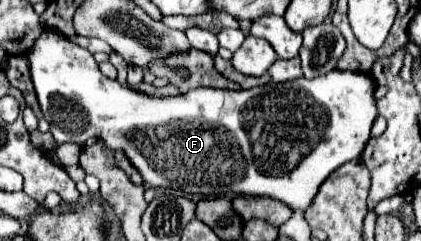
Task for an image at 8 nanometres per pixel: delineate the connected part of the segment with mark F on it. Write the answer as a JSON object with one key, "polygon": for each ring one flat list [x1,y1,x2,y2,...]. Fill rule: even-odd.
{"polygon":[[43,30,25,56,29,60,41,112,51,124,51,134,57,142,55,146,63,142,83,146,87,138,97,136,109,148,123,150,131,164,141,172,145,184,153,188,177,188,205,196,221,196,229,192,269,196,285,202,293,210,305,210,321,182,333,170,361,156,377,118,375,80,365,72,333,70,311,80,297,78,281,84,269,82,265,86,237,92,197,88,189,90,185,96,151,98,119,86,117,80,105,78,93,54,73,44,57,30]]}

